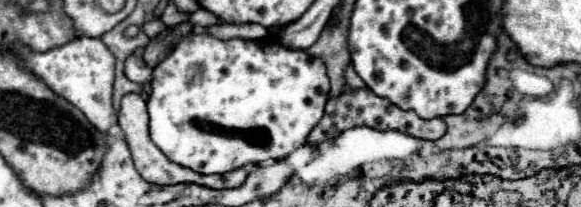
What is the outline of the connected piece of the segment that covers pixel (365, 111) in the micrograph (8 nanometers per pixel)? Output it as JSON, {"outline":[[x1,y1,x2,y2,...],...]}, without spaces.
{"outline":[[345,89,341,95,329,97,327,107,325,107,325,117,311,131,307,143,317,147,323,141,331,141,331,139,339,137,343,131,347,131,351,127,363,127,363,125,377,129,377,131,401,131,401,133,411,135,411,137,425,137,427,141,437,141,447,131,447,125,443,123,443,119,427,119,425,121,417,113,403,111,397,105,393,105,389,99,373,95,373,91,369,91,369,89]]}

